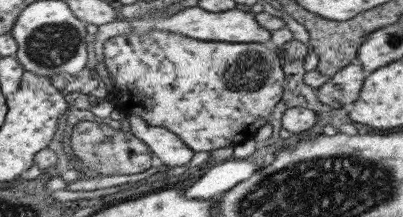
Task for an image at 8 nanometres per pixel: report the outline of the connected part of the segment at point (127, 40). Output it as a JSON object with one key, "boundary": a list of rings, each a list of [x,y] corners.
{"boundary":[[[152,29],[146,33],[137,33],[129,30],[123,35],[109,38],[105,46],[106,61],[105,67],[114,83],[111,96],[114,96],[114,107],[123,111],[125,115],[137,114],[140,115],[149,125],[153,127],[165,127],[171,133],[177,134],[193,151],[215,151],[221,147],[234,147],[239,143],[245,143],[246,140],[251,140],[255,131],[267,123],[269,113],[273,111],[277,102],[283,94],[282,83],[285,76],[281,71],[279,59],[275,57],[273,51],[265,49],[263,44],[256,43],[229,43],[226,41],[201,41],[193,37],[187,37],[181,33],[173,33],[172,31],[163,31],[161,29]]]}

